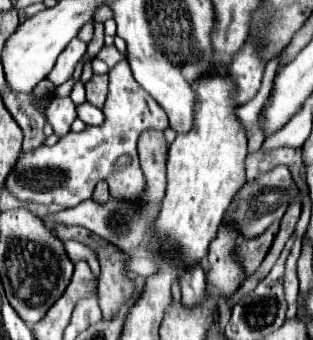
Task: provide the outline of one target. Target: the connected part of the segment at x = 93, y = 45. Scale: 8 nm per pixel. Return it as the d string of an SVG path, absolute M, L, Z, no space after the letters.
M94 23L94 39L88 43L86 57L94 59L100 49L102 49L102 23Z

